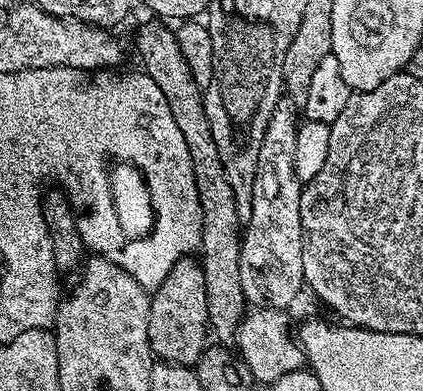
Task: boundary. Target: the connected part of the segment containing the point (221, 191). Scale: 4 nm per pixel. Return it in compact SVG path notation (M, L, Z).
M151 21L139 31L135 43L143 58L142 70L161 89L165 101L169 101L169 113L185 137L189 149L189 161L193 161L193 181L197 185L197 197L201 205L201 241L197 258L205 273L205 301L207 302L207 325L212 336L220 344L236 342L239 323L245 314L245 300L241 289L241 220L237 213L237 201L233 197L233 185L225 177L225 165L221 165L221 153L213 141L213 129L209 129L209 117L203 104L204 88L199 87L181 57L181 49L175 40L175 32L166 22Z

